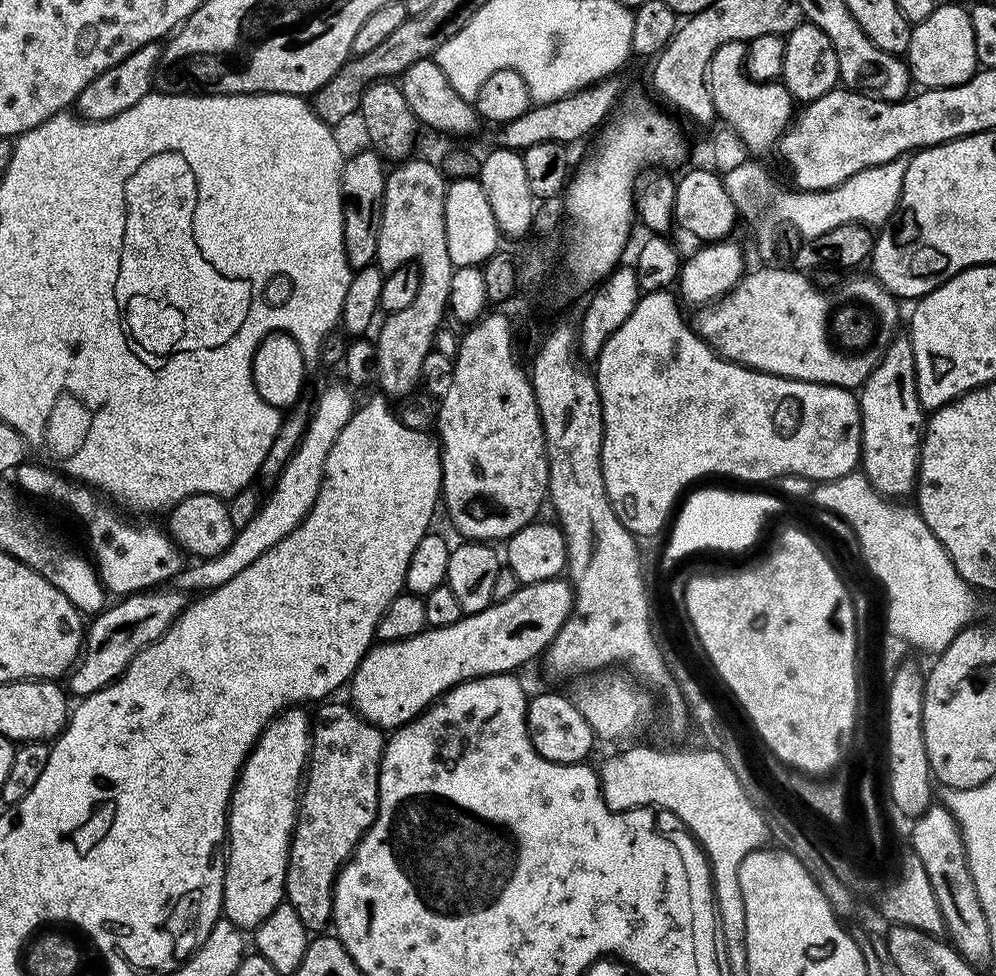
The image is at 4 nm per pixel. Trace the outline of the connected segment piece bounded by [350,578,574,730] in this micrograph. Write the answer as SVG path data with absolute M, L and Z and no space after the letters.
M557 578L546 582L534 582L520 587L510 598L494 602L481 612L469 612L454 626L428 628L414 638L398 642L376 642L362 658L354 670L350 681L352 688L351 707L364 720L381 730L395 730L408 724L431 704L437 703L444 693L463 680L473 680L476 676L493 676L499 672L515 673L516 668L528 664L536 655L543 653L566 618L574 610L574 593L567 579Z

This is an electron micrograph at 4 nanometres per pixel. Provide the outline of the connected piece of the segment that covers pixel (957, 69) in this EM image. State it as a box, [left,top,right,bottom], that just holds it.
[906,3,978,89]

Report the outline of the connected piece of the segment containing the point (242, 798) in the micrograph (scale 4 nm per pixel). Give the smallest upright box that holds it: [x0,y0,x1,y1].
[223,706,312,930]

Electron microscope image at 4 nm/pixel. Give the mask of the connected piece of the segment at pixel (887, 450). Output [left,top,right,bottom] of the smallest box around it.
[858,334,926,498]

